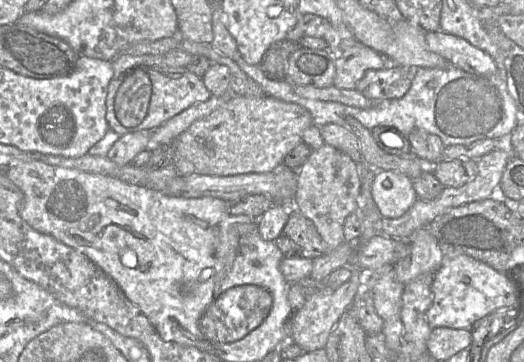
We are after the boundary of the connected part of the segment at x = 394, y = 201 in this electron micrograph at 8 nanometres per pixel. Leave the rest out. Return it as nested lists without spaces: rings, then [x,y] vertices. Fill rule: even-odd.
[[[396,170],[377,171],[371,191],[383,218],[403,216],[418,199],[412,179]]]

